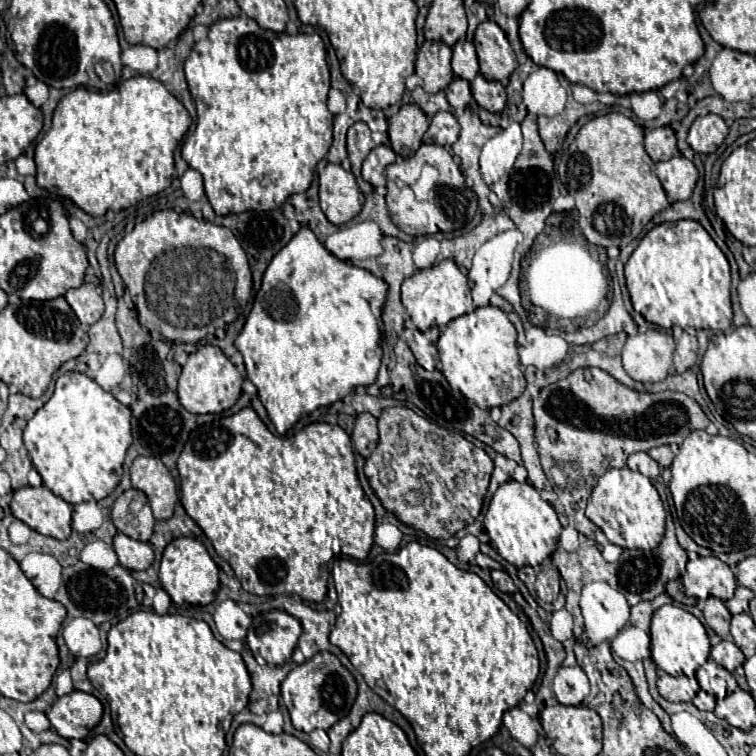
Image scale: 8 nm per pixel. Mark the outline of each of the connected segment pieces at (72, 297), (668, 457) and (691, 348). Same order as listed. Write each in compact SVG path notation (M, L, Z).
M84 282L80 288L72 288L66 292L66 302L72 306L74 314L84 326L92 326L104 314L104 300L98 288L90 282Z
M656 446L656 448L650 448L648 454L662 466L662 468L668 468L674 460L674 454L670 450L670 446Z
M684 332L676 344L676 350L674 350L676 372L682 374L688 368L692 368L696 364L696 358L698 358L698 340L696 340L696 336L690 336Z

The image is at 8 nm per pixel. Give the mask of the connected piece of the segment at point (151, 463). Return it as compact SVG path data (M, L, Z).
M138 456L130 466L132 486L146 494L156 520L168 520L178 500L178 488L168 468L154 456Z

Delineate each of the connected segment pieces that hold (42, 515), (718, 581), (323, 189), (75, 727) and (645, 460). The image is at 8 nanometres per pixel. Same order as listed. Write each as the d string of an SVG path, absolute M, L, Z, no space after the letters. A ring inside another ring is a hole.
M24 486L14 492L12 514L42 536L66 540L70 536L72 504L52 494L46 486Z
M688 552L687 555L686 578L684 578L686 596L694 596L698 600L706 600L710 596L728 600L734 596L738 584L728 564L724 564L716 556L702 558L695 552Z
M328 164L320 174L320 208L334 226L350 222L362 210L362 192L352 172Z
M74 690L74 692L58 698L46 710L46 716L48 716L52 728L62 738L84 740L102 718L102 704L96 696Z
M636 452L628 458L628 468L634 472L644 474L646 478L650 478L652 482L660 476L660 466L646 454L646 452Z

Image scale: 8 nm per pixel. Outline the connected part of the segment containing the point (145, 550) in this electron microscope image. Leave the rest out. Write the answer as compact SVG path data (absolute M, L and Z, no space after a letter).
M118 532L114 536L112 546L114 546L114 552L116 552L120 564L128 570L146 570L154 560L154 552L152 552L150 544L132 540L132 538L124 536L122 532Z

